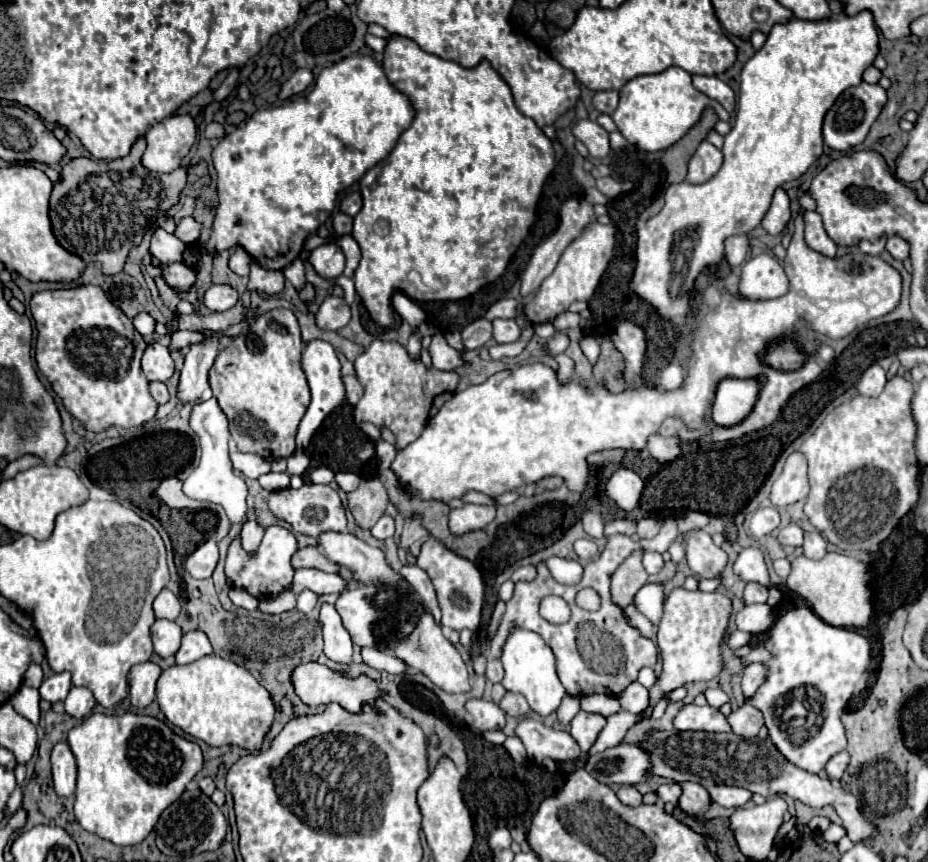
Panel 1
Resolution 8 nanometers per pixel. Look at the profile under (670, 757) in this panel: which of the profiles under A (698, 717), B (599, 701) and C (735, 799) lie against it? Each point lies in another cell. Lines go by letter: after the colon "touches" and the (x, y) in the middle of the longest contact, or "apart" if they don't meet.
A: touches (701, 730)
B: apart
C: touches (731, 785)

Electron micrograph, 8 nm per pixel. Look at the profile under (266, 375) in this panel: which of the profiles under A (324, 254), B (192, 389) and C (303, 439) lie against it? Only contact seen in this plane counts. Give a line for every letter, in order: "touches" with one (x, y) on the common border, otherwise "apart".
A: apart
B: touches (212, 366)
C: touches (309, 394)

